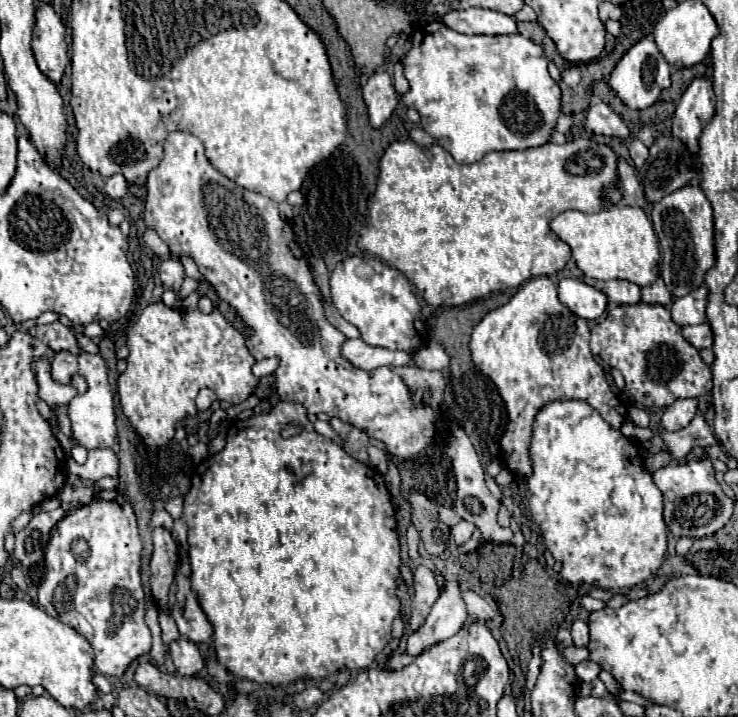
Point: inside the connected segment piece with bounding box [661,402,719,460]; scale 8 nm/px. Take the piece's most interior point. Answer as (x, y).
(698, 433)

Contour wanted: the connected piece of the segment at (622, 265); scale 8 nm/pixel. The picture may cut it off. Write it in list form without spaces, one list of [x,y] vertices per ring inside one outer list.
[[[613,204],[609,210],[585,214],[579,210],[561,212],[551,222],[551,230],[571,246],[577,268],[597,280],[629,280],[637,286],[651,286],[657,280],[661,254],[659,238],[647,214],[637,206]]]

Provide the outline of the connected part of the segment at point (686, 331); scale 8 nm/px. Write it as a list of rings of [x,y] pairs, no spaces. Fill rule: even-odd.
[[[707,322],[697,324],[697,326],[683,326],[681,334],[683,334],[683,338],[685,338],[689,344],[693,344],[697,350],[701,350],[701,348],[711,348],[711,346],[713,346],[713,332],[711,332],[711,328],[709,328]]]

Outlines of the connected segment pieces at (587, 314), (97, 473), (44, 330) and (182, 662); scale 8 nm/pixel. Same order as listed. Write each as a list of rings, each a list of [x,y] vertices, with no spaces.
[[[565,278],[559,282],[559,300],[583,320],[597,320],[607,308],[607,296],[601,290],[575,278]]]
[[[99,448],[99,450],[89,450],[89,458],[83,465],[79,465],[73,458],[66,461],[66,468],[69,474],[79,476],[81,480],[97,482],[105,476],[115,478],[119,470],[119,462],[113,450],[109,448]]]
[[[53,322],[53,324],[47,324],[47,326],[35,326],[29,330],[35,338],[39,338],[45,346],[49,346],[51,350],[69,350],[73,354],[79,354],[83,352],[79,346],[77,346],[77,340],[73,336],[73,332],[63,326],[61,322]]]
[[[187,638],[171,642],[171,658],[177,668],[177,674],[181,676],[195,676],[205,666],[205,660],[199,654],[197,646]]]

